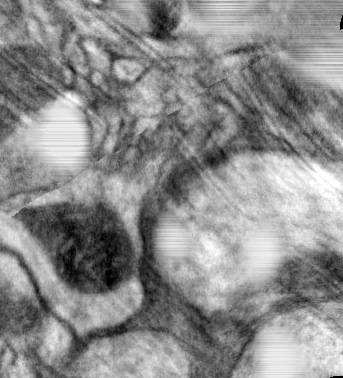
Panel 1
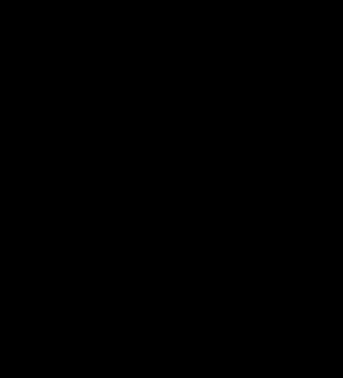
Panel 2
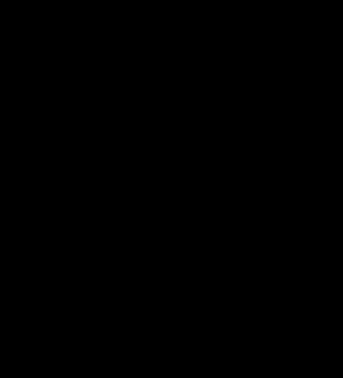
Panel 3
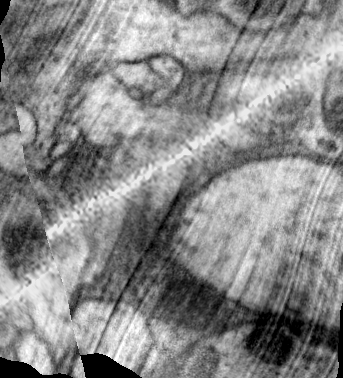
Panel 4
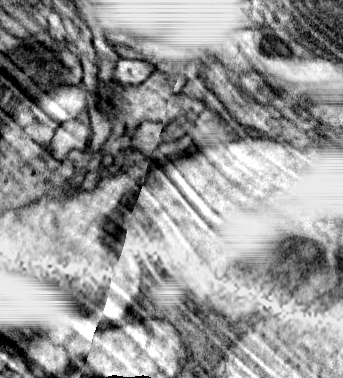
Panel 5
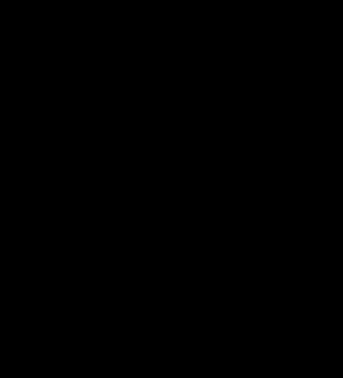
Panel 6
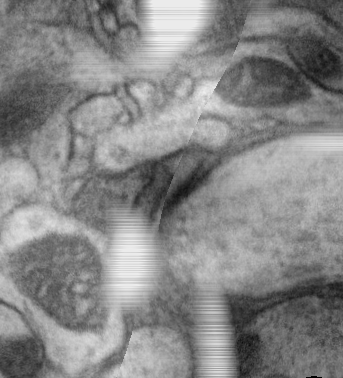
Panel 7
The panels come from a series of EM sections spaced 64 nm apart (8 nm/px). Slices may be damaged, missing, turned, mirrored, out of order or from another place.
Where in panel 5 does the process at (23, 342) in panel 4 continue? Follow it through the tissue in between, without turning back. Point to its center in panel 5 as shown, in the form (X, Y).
(45, 360)

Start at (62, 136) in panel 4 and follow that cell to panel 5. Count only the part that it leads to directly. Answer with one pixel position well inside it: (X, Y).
(75, 135)

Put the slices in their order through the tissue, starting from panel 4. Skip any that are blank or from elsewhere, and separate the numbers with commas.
4, 7, 1, 5

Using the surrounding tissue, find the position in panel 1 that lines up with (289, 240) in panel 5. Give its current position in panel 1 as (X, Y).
(330, 254)

